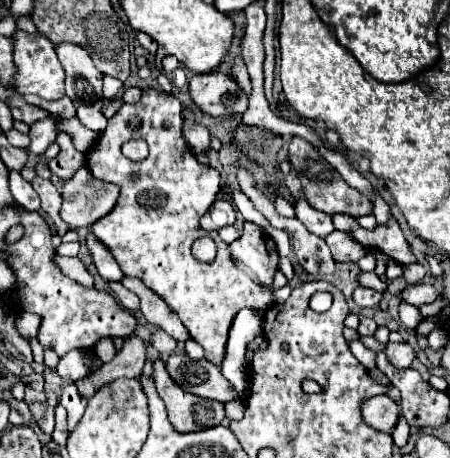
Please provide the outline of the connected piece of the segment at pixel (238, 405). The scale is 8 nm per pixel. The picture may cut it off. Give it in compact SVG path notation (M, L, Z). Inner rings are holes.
M242 398L226 402L226 418L228 420L240 420L242 416L244 416L244 400Z

